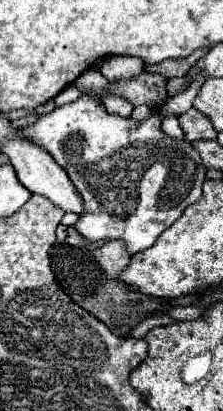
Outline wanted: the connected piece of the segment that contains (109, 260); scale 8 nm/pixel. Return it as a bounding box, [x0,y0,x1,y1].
[91,242,131,278]

